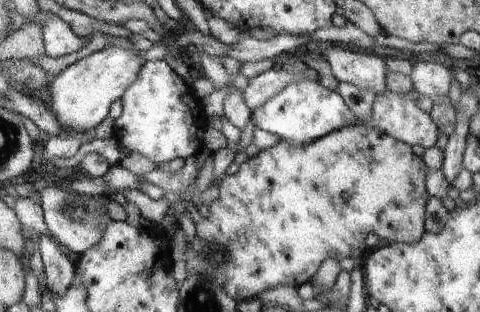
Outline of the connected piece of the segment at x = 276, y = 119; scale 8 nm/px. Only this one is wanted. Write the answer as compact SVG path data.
M307 79L290 84L270 98L264 107L252 112L252 119L257 129L275 134L296 146L309 144L343 127L359 124L340 94L324 88L320 81Z

